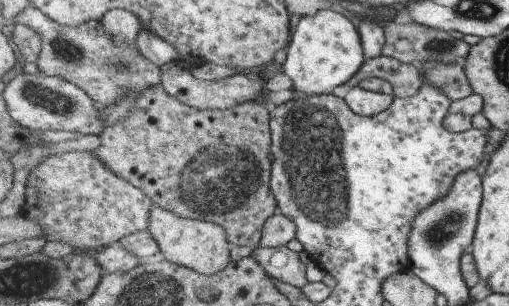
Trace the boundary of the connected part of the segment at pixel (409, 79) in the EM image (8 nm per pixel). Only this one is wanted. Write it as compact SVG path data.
M381 56L366 60L352 80L344 84L345 90L356 87L369 77L381 77L388 80L395 89L394 96L402 99L419 94L424 84L418 64L402 63L393 57Z

